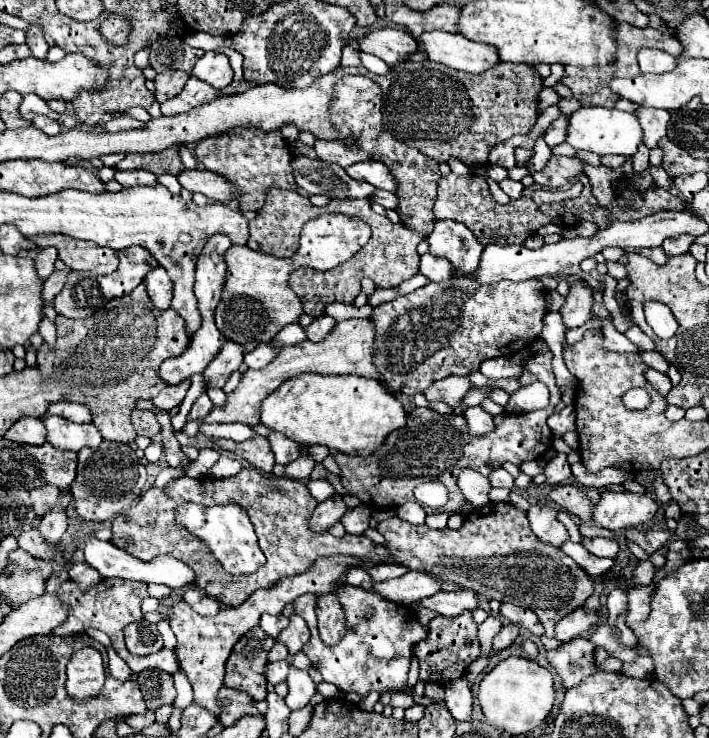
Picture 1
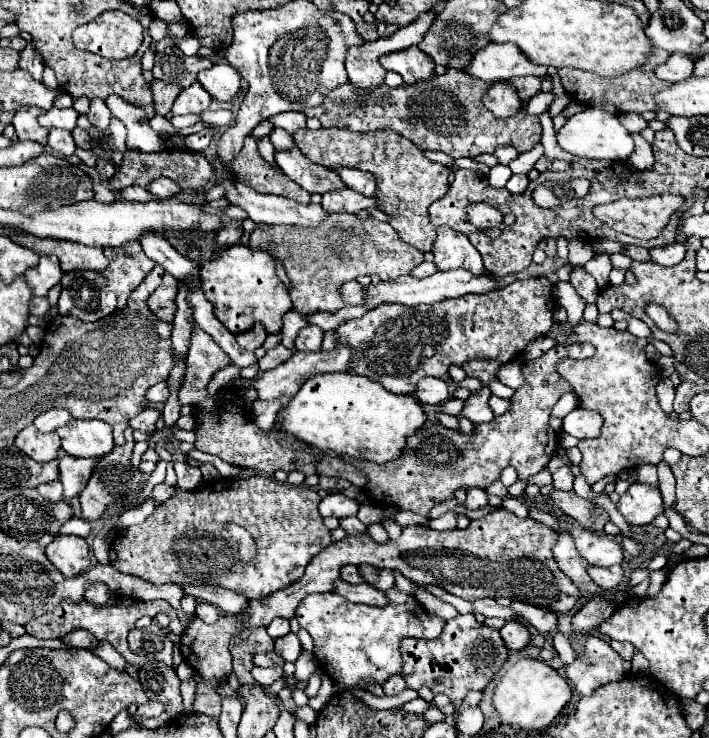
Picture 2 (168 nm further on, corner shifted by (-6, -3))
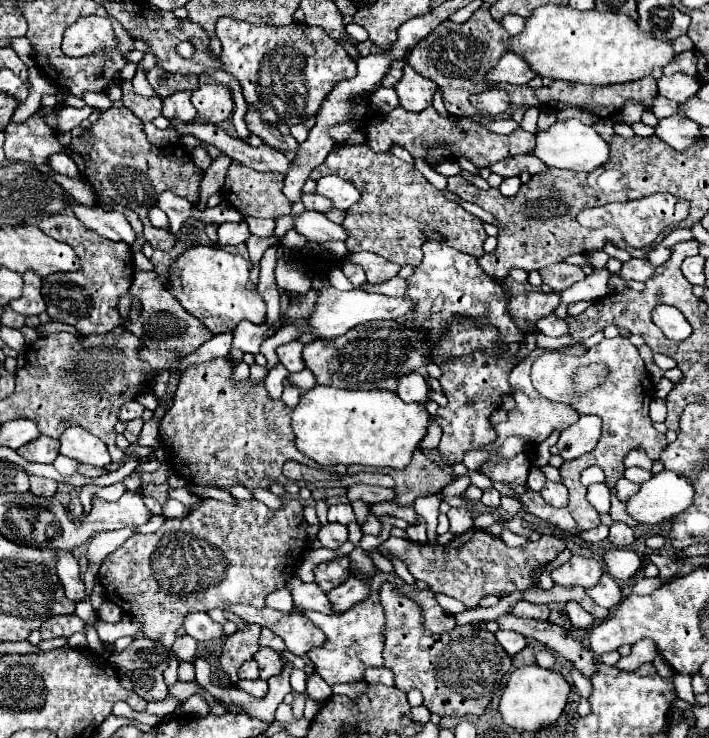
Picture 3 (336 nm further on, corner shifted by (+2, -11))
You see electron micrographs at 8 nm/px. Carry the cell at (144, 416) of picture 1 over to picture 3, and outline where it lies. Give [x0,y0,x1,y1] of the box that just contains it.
[124,418,144,442]

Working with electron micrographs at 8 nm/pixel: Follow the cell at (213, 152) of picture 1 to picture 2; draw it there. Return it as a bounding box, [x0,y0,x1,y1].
[232,136,310,204]

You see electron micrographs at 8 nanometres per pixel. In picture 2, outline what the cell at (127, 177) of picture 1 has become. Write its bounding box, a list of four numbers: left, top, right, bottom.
[150,178,182,200]

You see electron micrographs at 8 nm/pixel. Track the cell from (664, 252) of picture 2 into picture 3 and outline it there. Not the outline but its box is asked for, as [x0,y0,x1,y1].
[620,258,656,282]

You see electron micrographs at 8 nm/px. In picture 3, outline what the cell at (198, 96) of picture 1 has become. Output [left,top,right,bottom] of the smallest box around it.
[162,90,196,122]

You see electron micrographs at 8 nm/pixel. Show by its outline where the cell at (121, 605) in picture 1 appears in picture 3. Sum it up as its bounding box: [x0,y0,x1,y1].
[40,614,84,640]

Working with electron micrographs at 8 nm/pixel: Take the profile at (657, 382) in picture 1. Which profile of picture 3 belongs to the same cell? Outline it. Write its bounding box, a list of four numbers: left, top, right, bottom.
[650,398,666,422]

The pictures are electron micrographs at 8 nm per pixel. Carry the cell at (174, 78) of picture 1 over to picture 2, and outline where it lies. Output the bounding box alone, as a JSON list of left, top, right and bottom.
[150,80,180,114]

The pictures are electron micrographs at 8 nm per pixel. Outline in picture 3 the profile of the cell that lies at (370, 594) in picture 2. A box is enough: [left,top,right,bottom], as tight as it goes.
[288,578,334,614]

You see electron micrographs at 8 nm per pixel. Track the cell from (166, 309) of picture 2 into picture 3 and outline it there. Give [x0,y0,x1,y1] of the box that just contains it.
[122,272,212,370]

